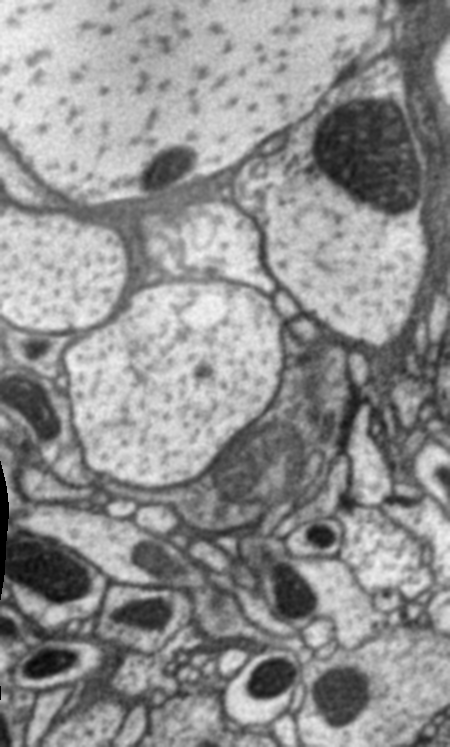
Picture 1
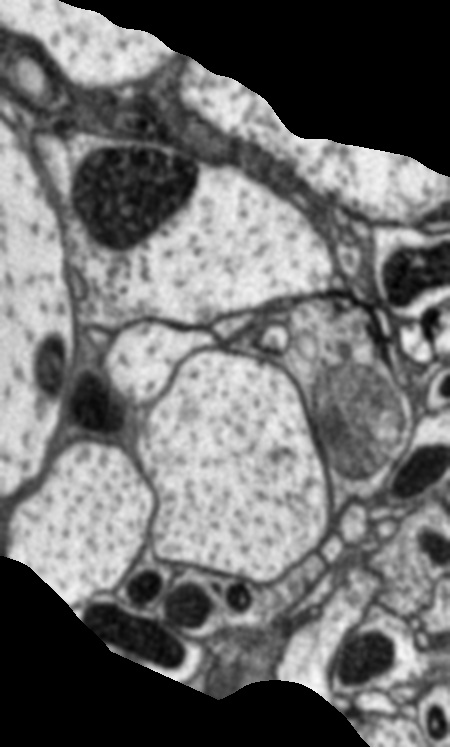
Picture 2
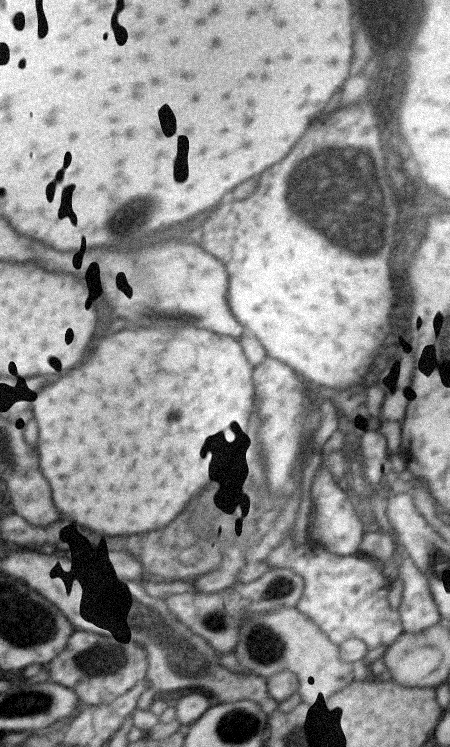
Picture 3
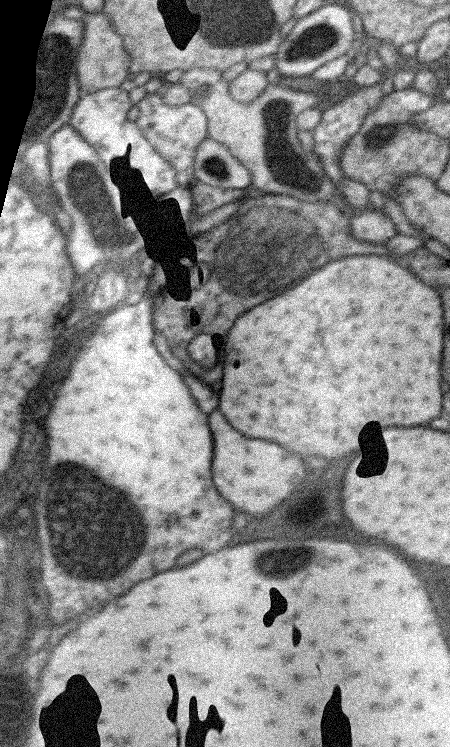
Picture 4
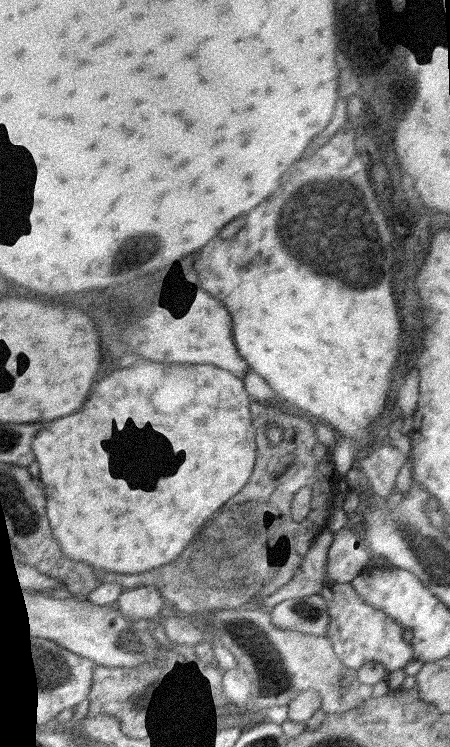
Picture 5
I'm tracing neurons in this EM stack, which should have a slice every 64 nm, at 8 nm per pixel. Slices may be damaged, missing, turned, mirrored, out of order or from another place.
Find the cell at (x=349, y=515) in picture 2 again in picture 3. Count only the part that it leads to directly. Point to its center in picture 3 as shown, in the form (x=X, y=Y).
(x=121, y=565)

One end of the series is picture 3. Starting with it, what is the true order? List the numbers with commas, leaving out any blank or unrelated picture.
3, 1, 5, 4, 2

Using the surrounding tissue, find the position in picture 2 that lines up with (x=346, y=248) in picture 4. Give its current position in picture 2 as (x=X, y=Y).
(x=340, y=502)

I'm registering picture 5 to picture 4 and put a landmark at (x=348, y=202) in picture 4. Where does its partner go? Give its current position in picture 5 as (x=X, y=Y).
(x=176, y=616)

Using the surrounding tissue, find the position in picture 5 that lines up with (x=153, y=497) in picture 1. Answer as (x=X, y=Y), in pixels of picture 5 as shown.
(x=131, y=584)

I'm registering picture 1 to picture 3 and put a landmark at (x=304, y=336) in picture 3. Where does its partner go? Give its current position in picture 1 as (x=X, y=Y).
(x=333, y=288)

